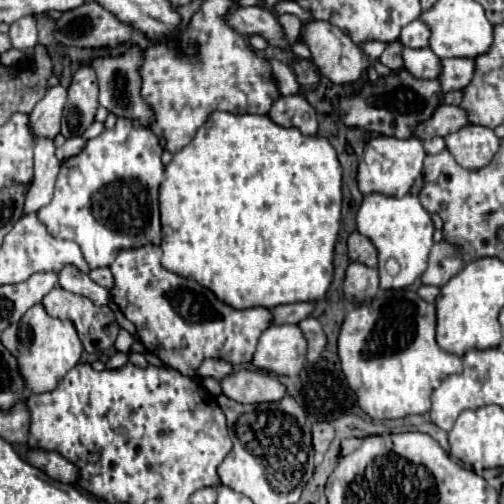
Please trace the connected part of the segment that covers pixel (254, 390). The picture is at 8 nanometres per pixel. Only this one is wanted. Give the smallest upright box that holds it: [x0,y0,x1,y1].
[221,370,287,404]

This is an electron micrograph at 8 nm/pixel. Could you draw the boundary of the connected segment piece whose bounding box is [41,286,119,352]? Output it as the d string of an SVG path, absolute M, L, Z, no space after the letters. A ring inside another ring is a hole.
M55 286L43 298L41 304L43 304L43 308L45 308L45 312L49 316L55 316L59 320L71 320L75 324L75 330L79 332L79 340L81 340L81 344L83 344L83 348L87 352L101 352L101 350L107 350L107 348L111 348L115 344L119 324L115 322L115 314L111 312L111 308L99 308L89 298L73 294L73 292L67 292L67 290L59 288L59 286Z

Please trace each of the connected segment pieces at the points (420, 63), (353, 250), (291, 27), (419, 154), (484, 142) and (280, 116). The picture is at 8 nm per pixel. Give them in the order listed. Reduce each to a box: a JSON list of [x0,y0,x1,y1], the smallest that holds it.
[[403,48,441,80],[347,230,377,268],[279,14,303,44],[357,136,425,196],[445,124,499,170],[269,96,318,136]]

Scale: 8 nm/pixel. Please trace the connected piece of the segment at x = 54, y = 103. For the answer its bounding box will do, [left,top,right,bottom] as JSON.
[29,86,67,140]

